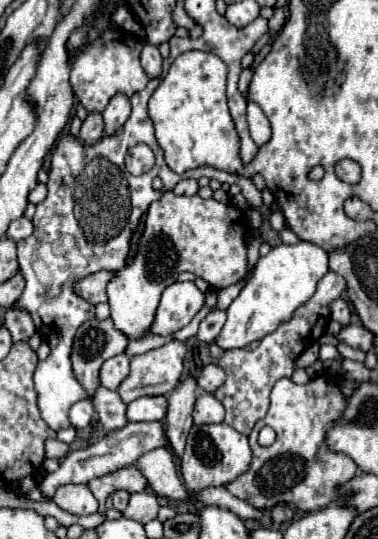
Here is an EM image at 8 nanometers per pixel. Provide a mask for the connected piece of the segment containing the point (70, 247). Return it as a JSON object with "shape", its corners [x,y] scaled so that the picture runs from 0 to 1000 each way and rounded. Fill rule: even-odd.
{"shape":[[[394,150],[394,158],[373,173],[352,176],[347,217],[299,254],[278,250],[262,265],[241,273],[220,269],[193,250],[167,250],[151,262],[151,273],[135,284],[135,317],[124,336],[130,358],[119,373],[98,380],[87,403],[93,429],[71,443],[45,447],[50,495],[66,510],[66,540],[45,555],[45,566],[66,570],[82,581],[98,614],[108,614],[108,622],[135,644],[135,659],[98,673],[87,707],[103,737],[108,774],[146,800],[188,788],[177,774],[183,755],[198,744],[230,737],[209,707],[193,699],[183,659],[188,659],[188,636],[204,607],[251,588],[251,566],[193,544],[198,521],[251,503],[325,499],[336,492],[347,440],[362,429],[368,406],[389,395],[394,380],[415,373],[415,365],[426,365],[426,358],[452,354],[479,332],[553,328],[553,332],[574,332],[579,340],[606,340],[606,343],[627,340],[664,384],[685,388],[696,380],[696,369],[685,365],[685,354],[675,351],[664,332],[574,317],[558,310],[526,310],[484,325],[468,325],[437,306],[431,280],[405,250],[405,228],[389,213],[389,187],[410,165],[415,165],[415,150]],[[357,265],[384,265],[410,284],[410,310],[368,328],[341,325],[325,302],[336,280]],[[405,328],[429,334],[426,354],[405,354],[399,347]],[[98,484],[108,488],[103,495],[93,492]]]}

